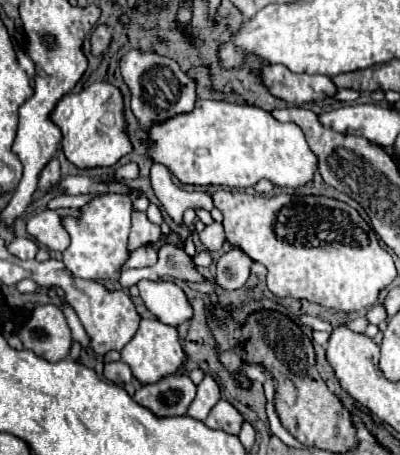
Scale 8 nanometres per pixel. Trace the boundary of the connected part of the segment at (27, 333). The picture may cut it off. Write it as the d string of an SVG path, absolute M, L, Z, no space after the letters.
M41 305L33 311L29 323L19 333L23 347L35 351L47 361L61 361L71 349L71 331L67 331L65 315L55 305Z

